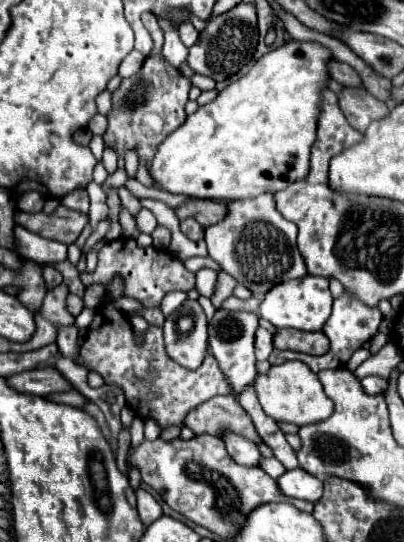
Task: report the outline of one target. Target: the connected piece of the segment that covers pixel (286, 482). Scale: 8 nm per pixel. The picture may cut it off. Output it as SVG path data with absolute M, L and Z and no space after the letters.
M302 469L286 471L282 477L276 479L276 485L282 495L310 503L316 503L324 491L324 483L320 479L314 479L312 475L306 475L306 471Z

